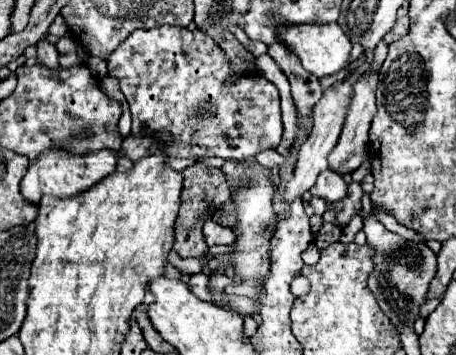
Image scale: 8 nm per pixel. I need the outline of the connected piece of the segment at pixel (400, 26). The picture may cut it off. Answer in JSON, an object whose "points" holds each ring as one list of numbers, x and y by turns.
{"points":[[399,17,397,23,393,25,393,29,385,35,385,41,387,41,387,43,393,43,393,41,405,37,407,33,409,33,409,17]]}

